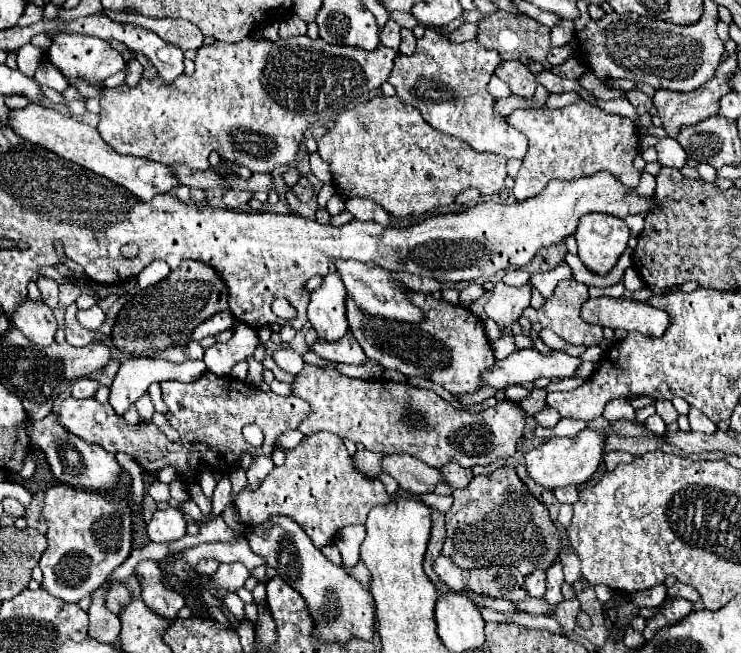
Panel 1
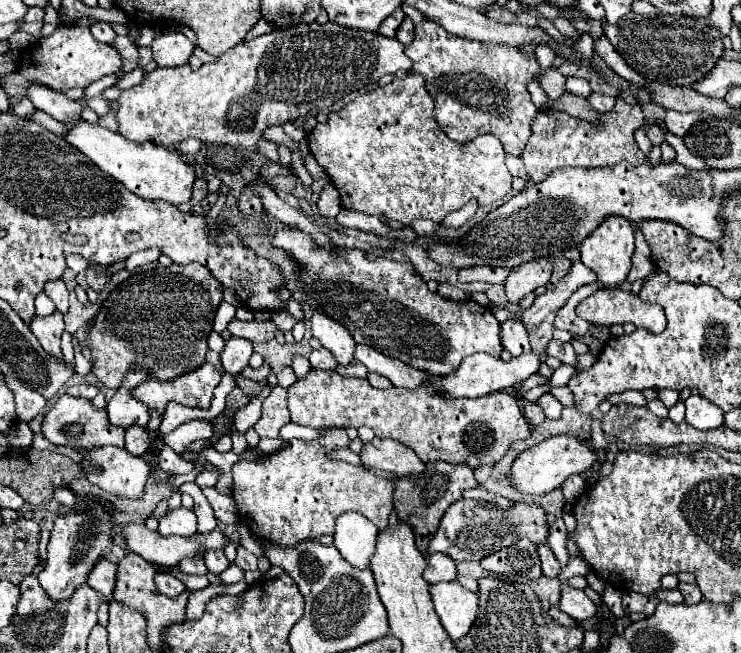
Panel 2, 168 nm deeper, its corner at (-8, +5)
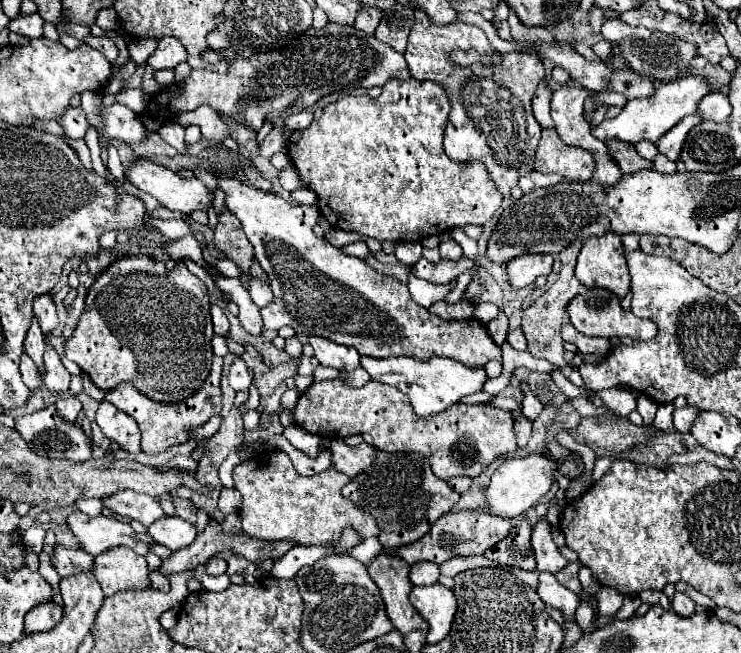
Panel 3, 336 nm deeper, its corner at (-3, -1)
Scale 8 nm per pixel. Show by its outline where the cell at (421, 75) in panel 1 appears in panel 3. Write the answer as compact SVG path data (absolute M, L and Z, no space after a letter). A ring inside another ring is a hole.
M415 11L415 25L409 33L409 45L405 51L405 59L407 59L407 67L411 77L419 79L419 81L437 81L447 89L447 95L451 99L451 113L449 113L449 123L445 129L445 153L449 155L451 161L457 163L467 163L467 161L483 161L487 167L487 173L491 177L491 181L495 183L497 191L503 195L503 199L511 197L511 189L517 187L519 177L531 173L531 165L535 163L535 149L541 137L541 127L533 117L531 111L531 97L537 89L537 85L545 79L545 69L543 63L533 57L533 55L523 55L523 53L507 53L503 55L501 63L495 67L489 65L473 65L473 67L465 67L465 69L457 69L451 61L449 61L449 53L453 49L477 49L479 53L493 53L493 47L489 45L483 29L457 21L451 25L435 25L431 23L431 19L423 13L423 11Z

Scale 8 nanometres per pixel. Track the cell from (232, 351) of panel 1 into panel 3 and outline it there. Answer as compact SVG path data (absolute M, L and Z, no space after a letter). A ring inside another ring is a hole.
M237 357L235 363L231 365L229 385L231 385L235 391L249 391L249 387L253 385L253 377L249 375L247 365L245 365L245 361L243 361L241 357Z

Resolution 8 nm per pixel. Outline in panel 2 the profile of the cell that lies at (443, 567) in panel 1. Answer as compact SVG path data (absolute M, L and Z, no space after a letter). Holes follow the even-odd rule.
M432 553L428 557L428 567L424 571L424 579L428 583L442 583L442 581L456 581L456 563L452 557L444 553Z

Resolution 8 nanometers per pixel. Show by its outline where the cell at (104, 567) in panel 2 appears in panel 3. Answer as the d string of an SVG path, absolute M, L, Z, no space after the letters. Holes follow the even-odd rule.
M55 545L51 563L61 577L69 577L75 573L91 573L93 557L81 549L65 549L61 545Z

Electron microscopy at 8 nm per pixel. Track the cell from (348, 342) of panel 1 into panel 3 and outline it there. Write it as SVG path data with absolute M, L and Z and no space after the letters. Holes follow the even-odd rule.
M361 357L361 367L371 375L371 379L403 391L409 397L419 417L429 417L439 411L445 411L449 405L455 405L463 395L481 391L483 383L487 381L483 367L469 369L459 361L451 361L445 357L431 357L427 361L419 361L415 357L387 357L387 359Z

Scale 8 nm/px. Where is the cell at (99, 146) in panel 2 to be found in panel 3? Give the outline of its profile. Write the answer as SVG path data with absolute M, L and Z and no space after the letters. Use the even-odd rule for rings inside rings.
M135 159L131 163L131 169L127 173L127 179L141 191L153 195L163 207L171 209L171 211L179 211L179 213L185 213L189 215L191 211L195 209L201 209L201 211L207 211L209 205L211 205L211 191L207 189L207 185L193 177L193 179L183 179L179 177L177 173L173 173L171 169L167 167L161 167L157 163L151 163L151 161L145 161L145 159Z

